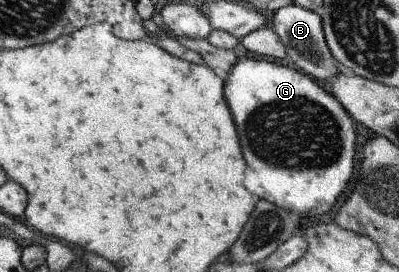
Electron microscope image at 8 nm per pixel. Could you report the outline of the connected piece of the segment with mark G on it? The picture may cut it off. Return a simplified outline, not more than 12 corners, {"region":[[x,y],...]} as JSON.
{"region":[[238,59],[224,99],[246,189],[295,217],[330,211],[354,119],[327,86]]}

